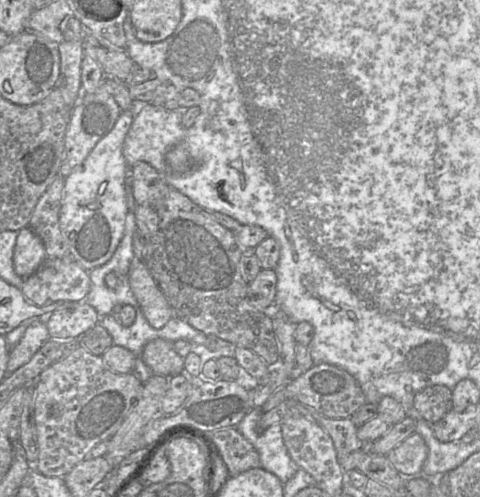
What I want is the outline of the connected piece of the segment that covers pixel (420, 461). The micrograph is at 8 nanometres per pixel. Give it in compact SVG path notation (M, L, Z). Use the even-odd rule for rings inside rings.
M414 433L387 455L390 463L404 477L422 475L428 446L421 435Z

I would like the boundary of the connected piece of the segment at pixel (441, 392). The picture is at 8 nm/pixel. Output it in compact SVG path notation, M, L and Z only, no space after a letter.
M432 385L418 392L414 409L429 423L436 423L452 410L452 389L445 385Z

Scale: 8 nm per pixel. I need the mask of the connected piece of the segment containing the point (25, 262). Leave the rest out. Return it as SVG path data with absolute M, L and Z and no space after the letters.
M26 226L19 230L13 253L13 266L17 275L26 278L32 275L46 258L40 237Z

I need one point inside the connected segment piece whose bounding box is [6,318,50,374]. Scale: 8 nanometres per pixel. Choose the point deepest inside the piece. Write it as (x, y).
(37, 334)

